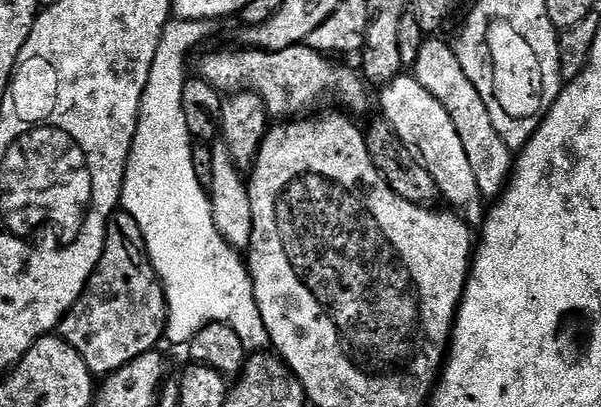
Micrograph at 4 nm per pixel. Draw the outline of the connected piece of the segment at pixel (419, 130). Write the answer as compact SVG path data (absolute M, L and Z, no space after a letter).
M400 76L382 87L382 117L394 128L395 134L405 140L437 184L442 201L447 201L456 211L461 212L468 226L479 228L485 217L485 199L477 188L477 176L473 176L473 167L469 165L469 156L465 156L465 144L457 136L457 128L445 112L441 100L437 100L413 76Z

